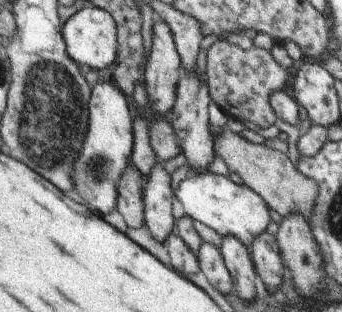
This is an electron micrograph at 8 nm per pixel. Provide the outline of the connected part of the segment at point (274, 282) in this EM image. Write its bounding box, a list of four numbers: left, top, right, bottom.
[248,231,282,292]

